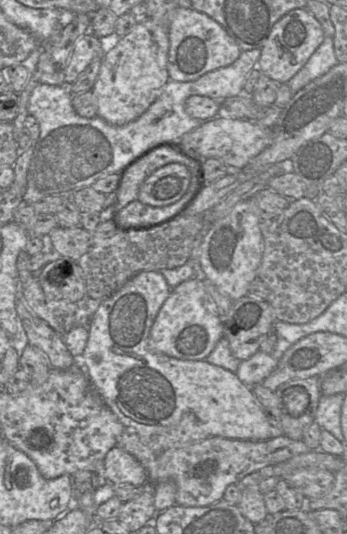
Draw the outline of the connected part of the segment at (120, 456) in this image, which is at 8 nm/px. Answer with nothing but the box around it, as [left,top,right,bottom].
[104,447,148,486]

